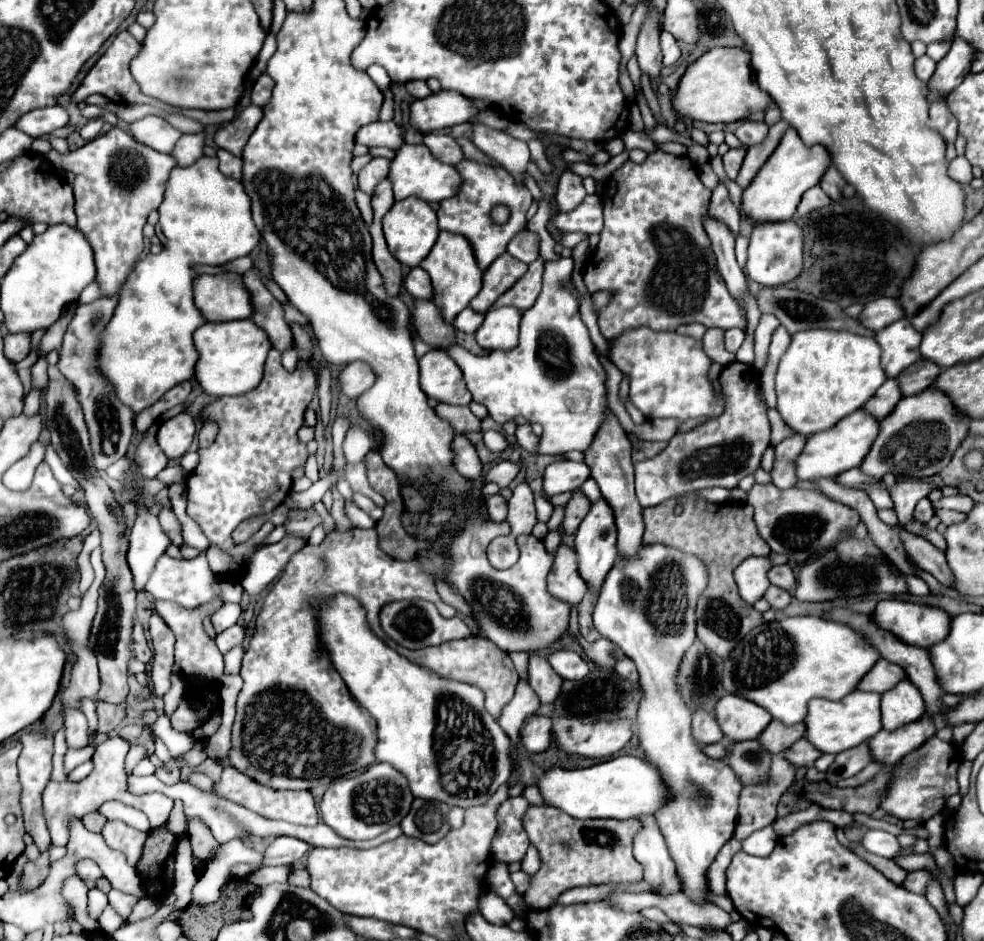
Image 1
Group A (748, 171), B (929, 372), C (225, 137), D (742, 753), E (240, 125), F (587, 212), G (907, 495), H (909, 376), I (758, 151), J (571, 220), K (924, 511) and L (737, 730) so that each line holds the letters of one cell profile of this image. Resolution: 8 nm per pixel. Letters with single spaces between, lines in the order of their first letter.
A I
B H
C E
D
F J
G
K
L

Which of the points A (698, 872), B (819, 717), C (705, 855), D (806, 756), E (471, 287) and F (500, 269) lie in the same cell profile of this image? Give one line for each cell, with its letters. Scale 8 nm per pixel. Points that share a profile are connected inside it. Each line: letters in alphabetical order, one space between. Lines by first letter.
A C
B
D
E
F

